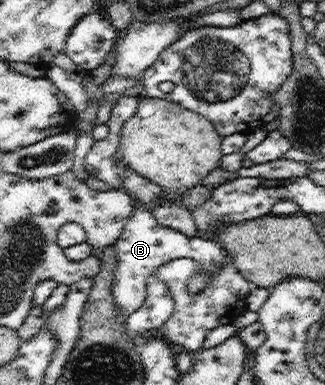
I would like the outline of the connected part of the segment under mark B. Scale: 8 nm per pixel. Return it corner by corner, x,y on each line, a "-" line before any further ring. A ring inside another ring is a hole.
142,208
135,209
130,214
114,247
116,247
116,270
114,270
114,282
111,284
111,289
119,313
127,320
144,304
147,297
148,278
155,272
158,263
178,258
192,258
198,264
198,269
188,281
190,294
198,294
198,291
201,291
212,280
212,276
220,268
224,268
228,262
232,264
232,257
228,257
218,240
205,236
190,238
182,232
158,224
152,210

